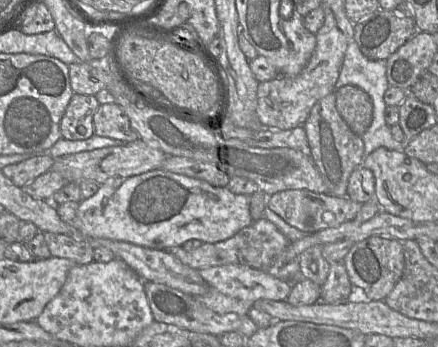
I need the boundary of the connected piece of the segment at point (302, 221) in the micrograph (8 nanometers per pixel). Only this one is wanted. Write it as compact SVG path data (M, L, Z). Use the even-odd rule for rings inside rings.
M285 190L269 197L268 207L291 226L307 234L314 234L327 228L338 227L344 222L356 218L362 204L347 197L336 197L330 194L315 193L310 190Z

